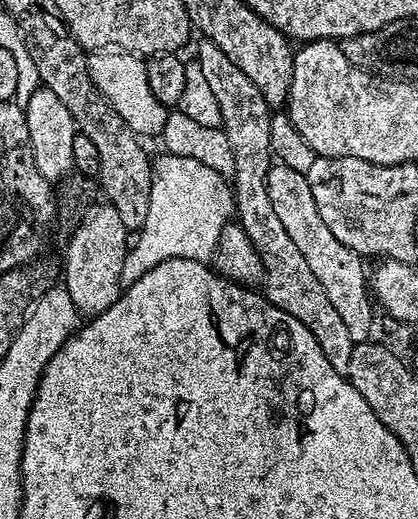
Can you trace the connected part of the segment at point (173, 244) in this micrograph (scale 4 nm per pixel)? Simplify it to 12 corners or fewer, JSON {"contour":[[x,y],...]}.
{"contour":[[155,158],[150,211],[122,267],[211,262],[234,217],[223,173]]}

